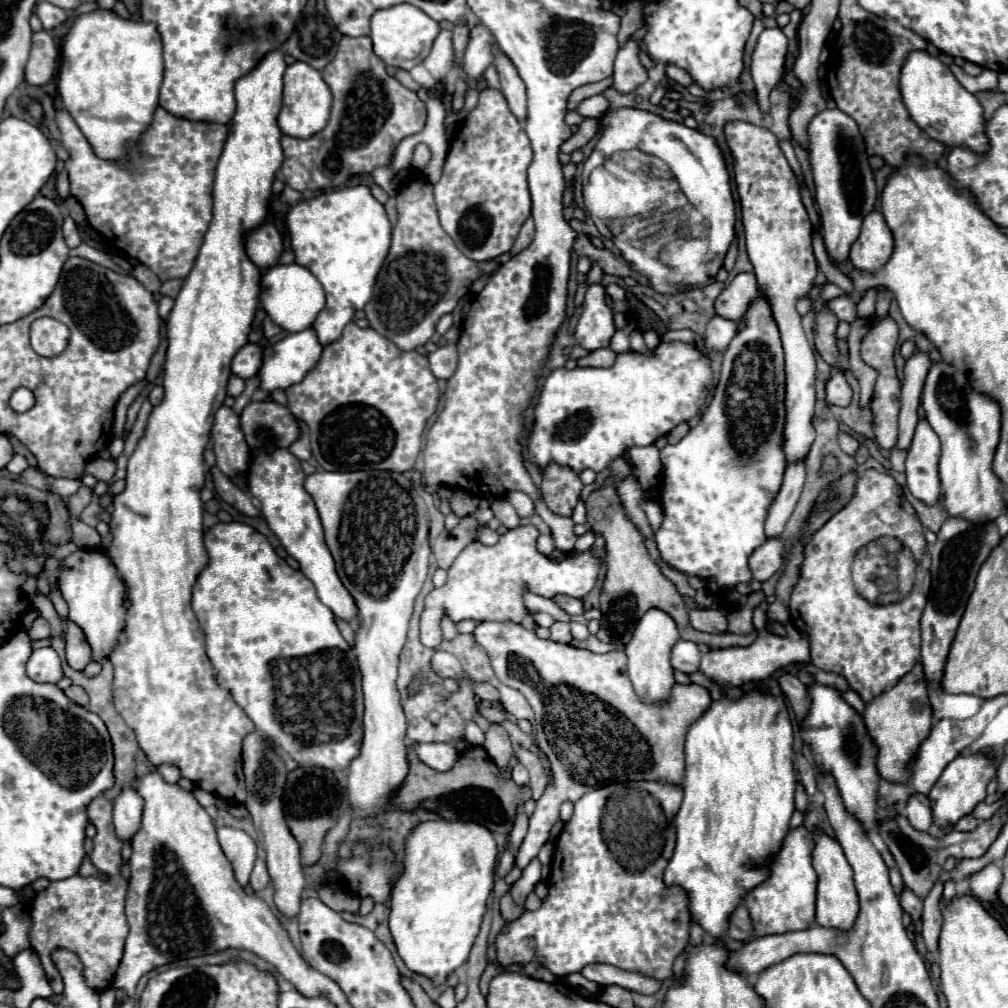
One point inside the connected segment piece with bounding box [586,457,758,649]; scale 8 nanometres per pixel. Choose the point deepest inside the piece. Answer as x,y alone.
633,584

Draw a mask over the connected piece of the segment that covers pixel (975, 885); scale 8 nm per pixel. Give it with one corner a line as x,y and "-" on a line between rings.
992,861
988,863
982,871
974,873
974,875
968,875
966,881
970,883
970,889
972,893
978,897
978,899
984,899
984,901
996,901
996,889
1002,881
1002,869
1000,869
1000,863
998,861

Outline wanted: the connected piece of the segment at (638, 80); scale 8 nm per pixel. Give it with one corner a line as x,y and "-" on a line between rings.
628,39
616,55
614,73
612,73
612,87
618,93
632,93
648,79
648,69
640,63
640,45
636,39

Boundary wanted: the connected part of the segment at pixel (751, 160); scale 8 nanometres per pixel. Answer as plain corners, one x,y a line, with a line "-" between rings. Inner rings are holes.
728,121
724,125
724,135
734,159
734,181
742,205
742,225
748,257
754,265
760,293
772,309
786,355
784,453
786,461
792,463
808,455
816,435
812,427
816,359
806,341
800,313
796,311
798,299
808,295
818,273
816,257
812,251
812,223
800,199
798,179
790,169
784,153
780,151
776,135
746,121

